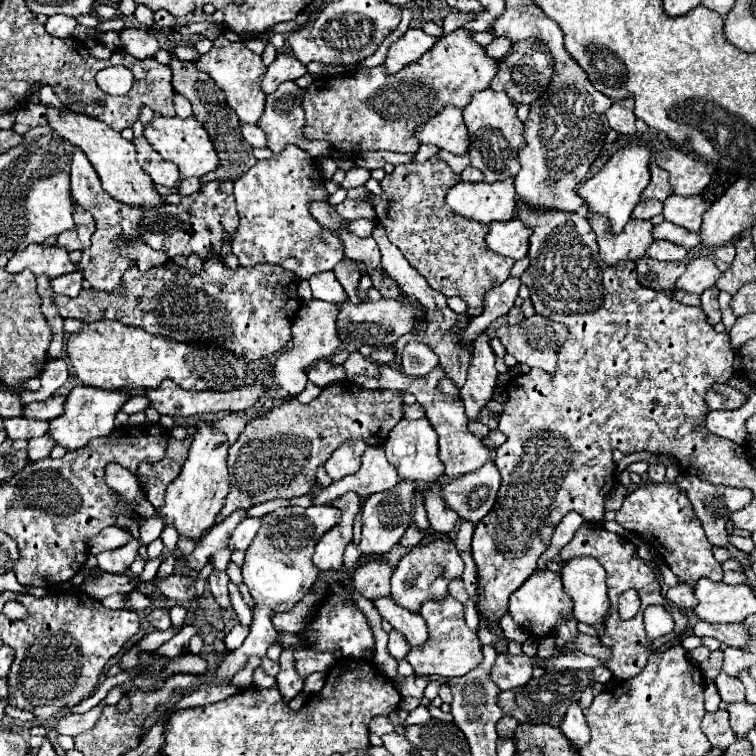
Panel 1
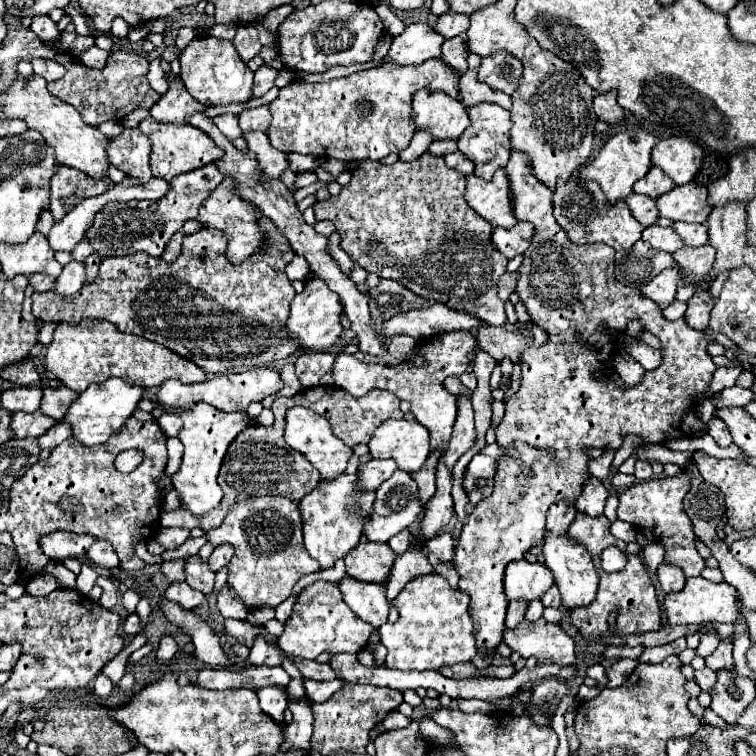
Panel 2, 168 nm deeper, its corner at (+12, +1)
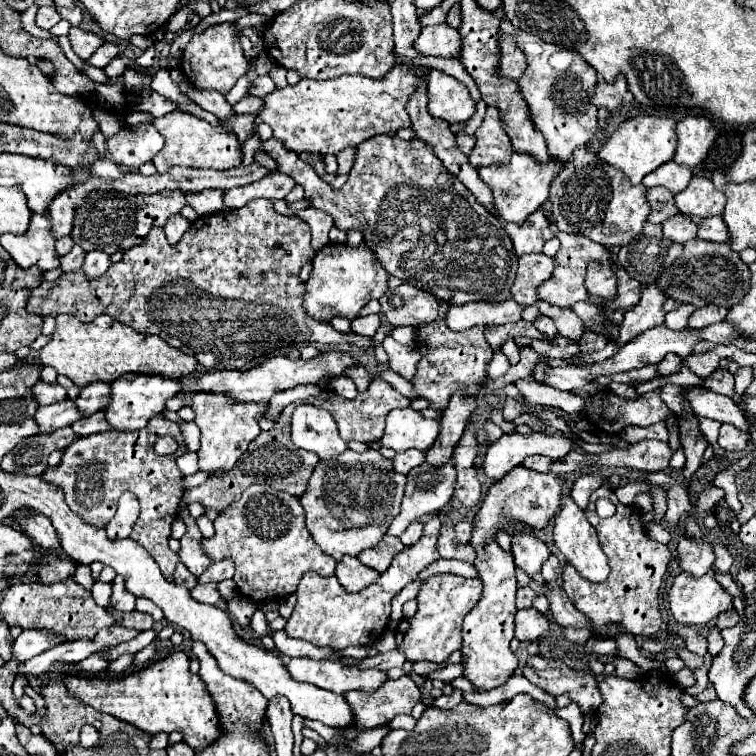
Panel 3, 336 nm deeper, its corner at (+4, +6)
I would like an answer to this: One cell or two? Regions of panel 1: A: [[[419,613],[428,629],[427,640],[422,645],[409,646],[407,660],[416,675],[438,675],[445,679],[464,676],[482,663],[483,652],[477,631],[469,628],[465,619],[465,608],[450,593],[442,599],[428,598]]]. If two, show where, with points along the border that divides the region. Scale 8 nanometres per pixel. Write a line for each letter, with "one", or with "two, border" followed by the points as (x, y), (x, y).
A: one

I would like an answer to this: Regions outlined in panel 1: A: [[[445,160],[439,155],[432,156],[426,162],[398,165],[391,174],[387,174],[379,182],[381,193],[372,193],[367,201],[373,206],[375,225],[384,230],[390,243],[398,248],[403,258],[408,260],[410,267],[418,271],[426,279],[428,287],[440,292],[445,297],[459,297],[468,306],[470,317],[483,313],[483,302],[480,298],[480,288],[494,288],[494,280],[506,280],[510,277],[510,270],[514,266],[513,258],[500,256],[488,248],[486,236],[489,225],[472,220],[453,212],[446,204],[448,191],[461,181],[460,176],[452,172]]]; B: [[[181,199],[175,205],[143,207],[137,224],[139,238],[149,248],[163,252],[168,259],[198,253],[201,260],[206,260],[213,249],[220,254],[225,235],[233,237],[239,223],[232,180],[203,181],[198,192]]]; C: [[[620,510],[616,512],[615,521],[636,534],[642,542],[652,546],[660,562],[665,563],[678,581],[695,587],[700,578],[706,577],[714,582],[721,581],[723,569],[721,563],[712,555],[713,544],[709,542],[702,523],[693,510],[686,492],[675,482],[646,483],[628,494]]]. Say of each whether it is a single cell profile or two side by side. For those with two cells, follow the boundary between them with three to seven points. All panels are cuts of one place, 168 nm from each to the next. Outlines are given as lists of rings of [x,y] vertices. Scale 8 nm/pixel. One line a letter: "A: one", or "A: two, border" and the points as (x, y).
A: one
B: one
C: one

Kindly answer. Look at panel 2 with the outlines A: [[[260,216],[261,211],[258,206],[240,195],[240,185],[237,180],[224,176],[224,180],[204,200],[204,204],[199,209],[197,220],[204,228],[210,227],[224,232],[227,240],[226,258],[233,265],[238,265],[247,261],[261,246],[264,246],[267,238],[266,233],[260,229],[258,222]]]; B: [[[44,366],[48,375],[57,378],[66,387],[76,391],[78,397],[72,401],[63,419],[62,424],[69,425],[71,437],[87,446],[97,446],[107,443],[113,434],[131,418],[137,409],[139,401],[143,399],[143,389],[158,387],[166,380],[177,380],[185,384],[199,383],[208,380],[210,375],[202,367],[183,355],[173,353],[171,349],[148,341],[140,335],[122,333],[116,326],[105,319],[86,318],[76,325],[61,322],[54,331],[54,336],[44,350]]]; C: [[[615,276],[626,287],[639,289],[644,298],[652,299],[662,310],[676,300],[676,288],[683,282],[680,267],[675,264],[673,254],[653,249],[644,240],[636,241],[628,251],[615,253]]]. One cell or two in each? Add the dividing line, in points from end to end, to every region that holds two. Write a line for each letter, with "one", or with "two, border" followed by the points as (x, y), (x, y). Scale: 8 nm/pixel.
A: one
B: two, border (143, 388), (127, 383), (118, 376), (112, 376), (101, 382), (92, 382), (79, 393)
C: two, border (675, 264), (664, 268), (639, 289)

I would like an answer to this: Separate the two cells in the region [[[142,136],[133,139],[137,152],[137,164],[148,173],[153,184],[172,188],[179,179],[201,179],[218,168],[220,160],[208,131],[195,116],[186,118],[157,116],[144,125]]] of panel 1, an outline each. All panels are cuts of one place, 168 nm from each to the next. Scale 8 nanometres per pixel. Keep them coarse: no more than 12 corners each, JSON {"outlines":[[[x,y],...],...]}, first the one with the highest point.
{"outlines":[[[157,116],[145,136],[179,179],[201,179],[220,160],[195,116]],[[145,136],[134,138],[137,164],[152,183],[168,188],[179,180]]]}

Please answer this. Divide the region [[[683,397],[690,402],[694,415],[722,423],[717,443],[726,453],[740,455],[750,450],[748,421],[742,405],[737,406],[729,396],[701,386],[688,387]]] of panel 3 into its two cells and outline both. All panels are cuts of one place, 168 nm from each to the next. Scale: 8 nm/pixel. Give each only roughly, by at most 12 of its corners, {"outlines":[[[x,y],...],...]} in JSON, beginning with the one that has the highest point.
{"outlines":[[[694,386],[683,397],[694,415],[732,424],[748,433],[742,405]],[[722,423],[717,443],[729,455],[750,450],[749,433]]]}

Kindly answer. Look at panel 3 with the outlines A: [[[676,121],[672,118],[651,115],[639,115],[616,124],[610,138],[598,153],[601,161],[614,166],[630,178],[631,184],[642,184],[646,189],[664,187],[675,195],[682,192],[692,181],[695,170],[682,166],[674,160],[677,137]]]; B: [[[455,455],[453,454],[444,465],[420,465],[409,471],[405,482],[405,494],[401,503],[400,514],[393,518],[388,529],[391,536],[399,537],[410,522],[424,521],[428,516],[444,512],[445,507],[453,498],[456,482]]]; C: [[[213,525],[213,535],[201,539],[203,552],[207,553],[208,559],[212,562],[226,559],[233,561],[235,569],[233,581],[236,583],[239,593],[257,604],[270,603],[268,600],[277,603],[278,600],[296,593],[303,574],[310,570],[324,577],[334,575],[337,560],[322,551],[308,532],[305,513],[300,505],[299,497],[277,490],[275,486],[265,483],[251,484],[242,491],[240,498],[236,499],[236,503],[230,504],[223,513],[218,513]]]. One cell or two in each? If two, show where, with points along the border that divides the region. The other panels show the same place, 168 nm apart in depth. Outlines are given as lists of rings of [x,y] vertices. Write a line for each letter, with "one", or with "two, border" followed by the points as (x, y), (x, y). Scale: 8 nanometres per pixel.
A: two, border (673, 159), (669, 159), (648, 173), (641, 180), (641, 183)
B: one
C: one

